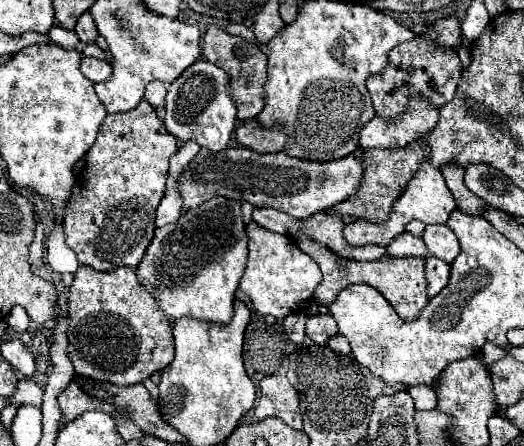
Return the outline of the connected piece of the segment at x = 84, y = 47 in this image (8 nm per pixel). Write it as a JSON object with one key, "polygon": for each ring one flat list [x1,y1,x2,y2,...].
{"polygon":[[78,42,76,44,76,50,82,54,82,56,94,56,94,58,106,58,106,52,94,44,94,42]]}

